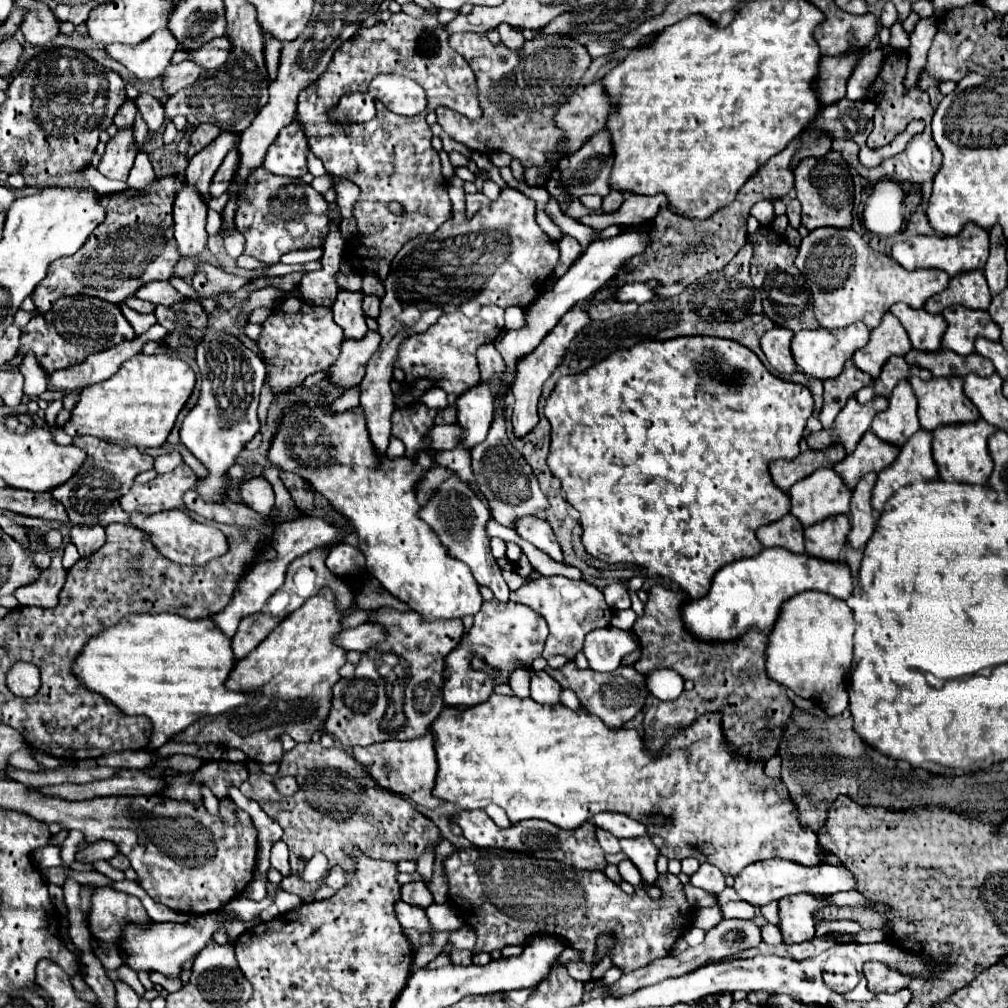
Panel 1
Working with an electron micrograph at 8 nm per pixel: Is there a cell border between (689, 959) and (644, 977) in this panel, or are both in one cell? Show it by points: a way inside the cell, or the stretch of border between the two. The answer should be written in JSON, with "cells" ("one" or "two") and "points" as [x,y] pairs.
{"cells":"one","points":[[677,970]]}

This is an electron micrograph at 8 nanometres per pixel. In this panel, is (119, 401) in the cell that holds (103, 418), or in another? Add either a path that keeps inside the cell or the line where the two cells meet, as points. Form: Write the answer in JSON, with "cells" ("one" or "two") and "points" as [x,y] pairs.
{"cells":"one","points":[[107,420]]}

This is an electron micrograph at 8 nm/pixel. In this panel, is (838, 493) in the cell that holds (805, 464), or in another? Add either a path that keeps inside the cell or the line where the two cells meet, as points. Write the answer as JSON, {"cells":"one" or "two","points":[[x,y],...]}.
{"cells":"two","points":[[788,493],[796,482],[802,481],[802,478],[810,477],[816,470],[828,466],[834,467]]}

